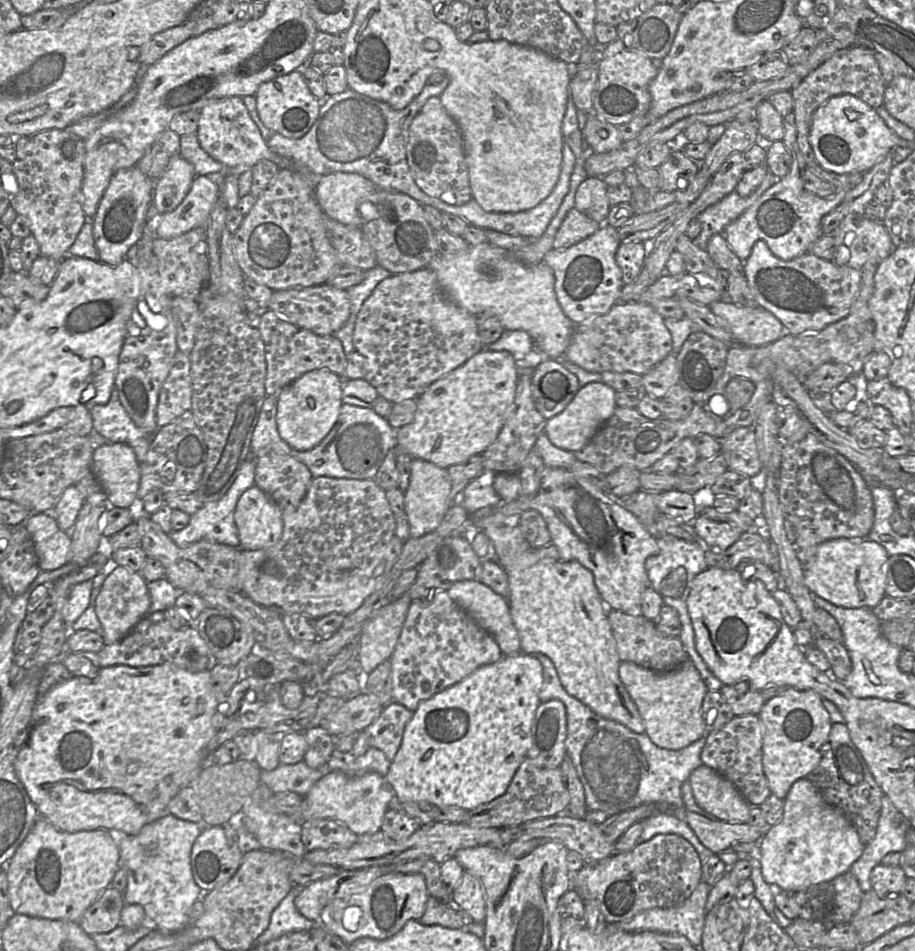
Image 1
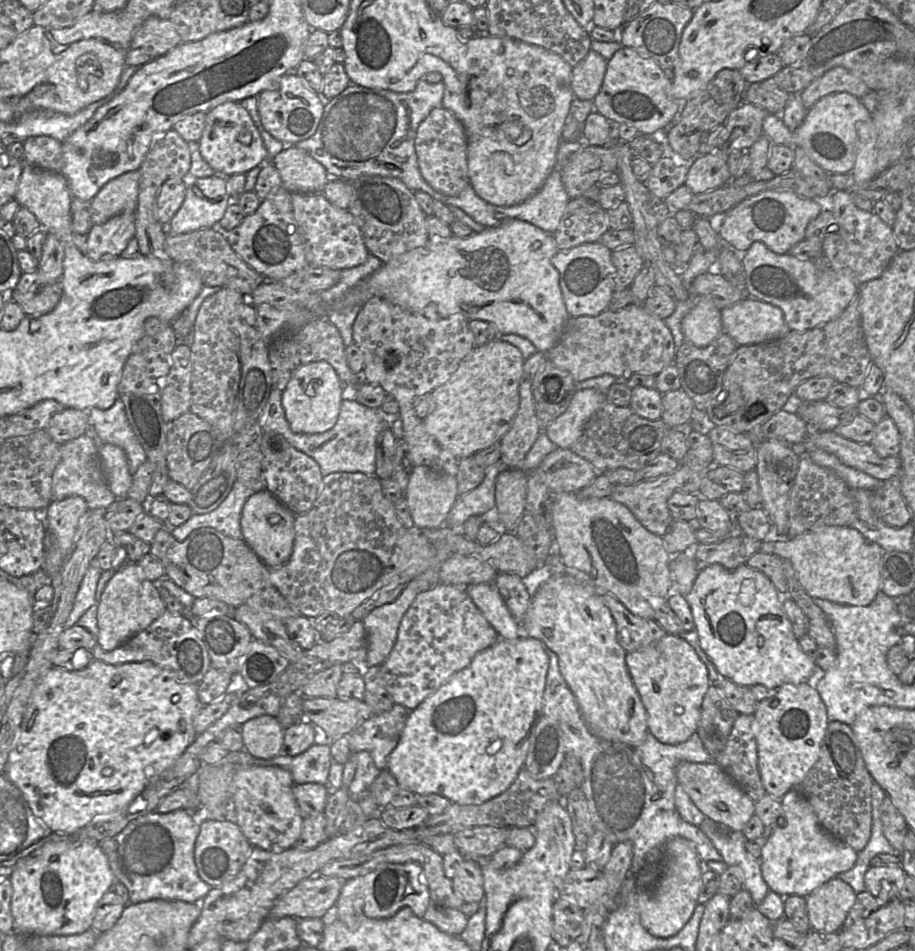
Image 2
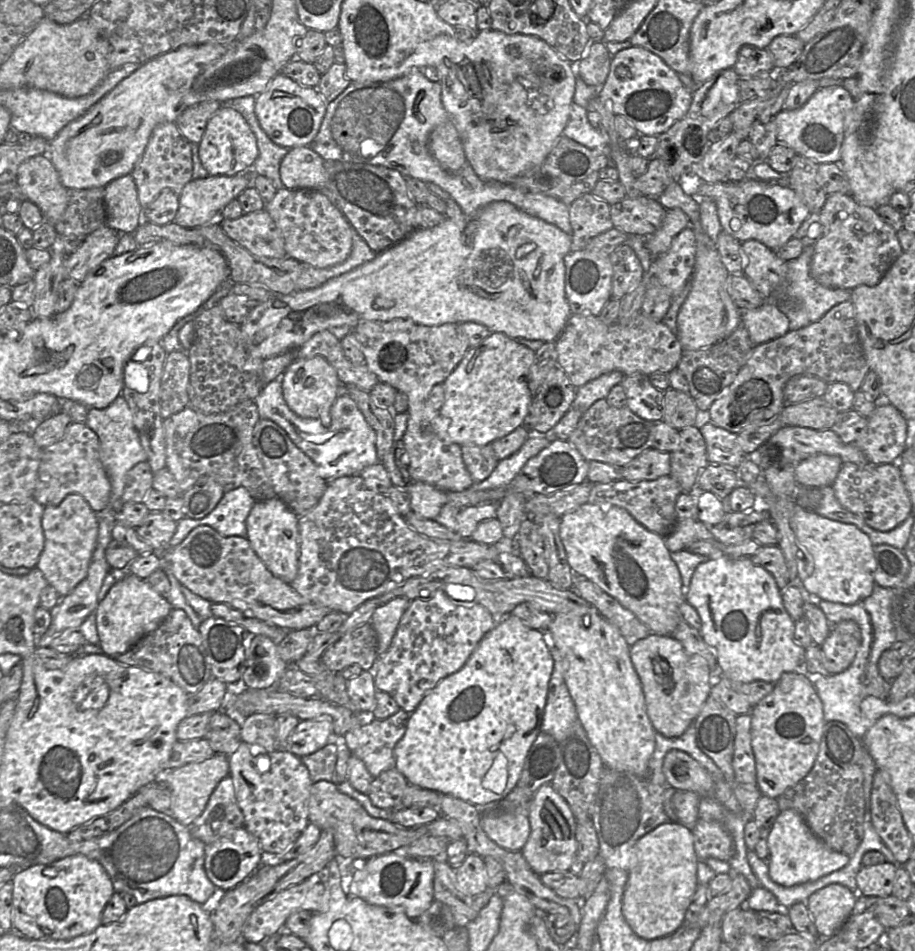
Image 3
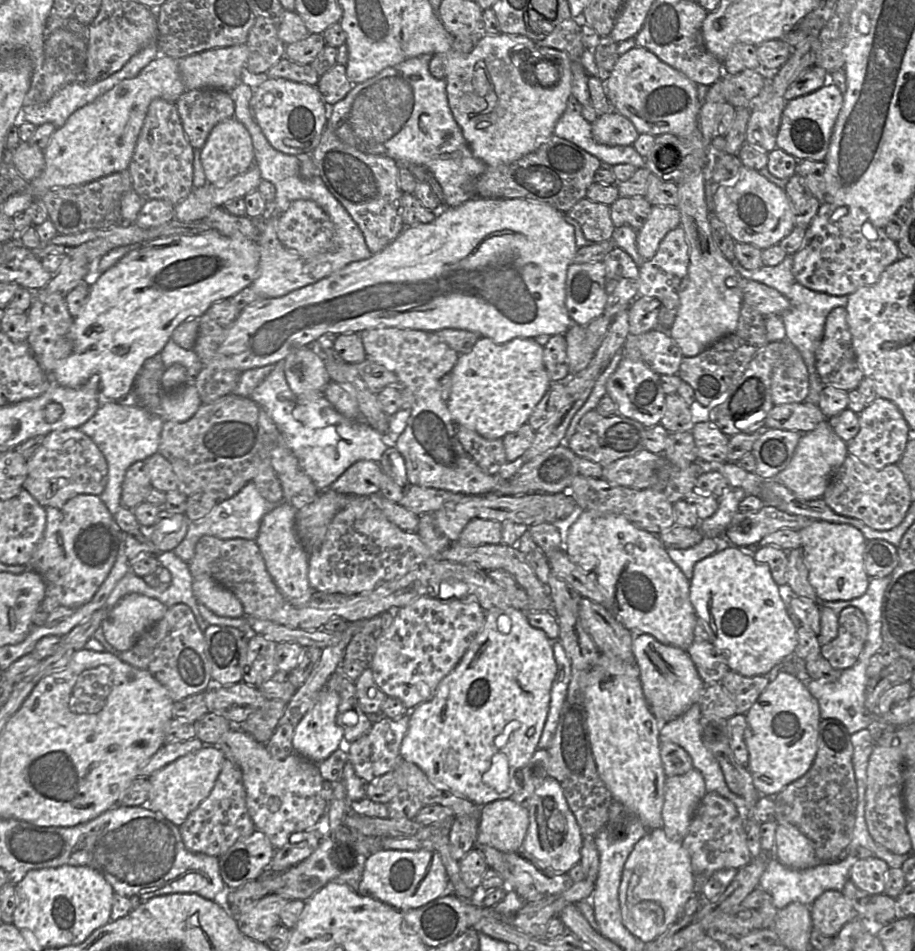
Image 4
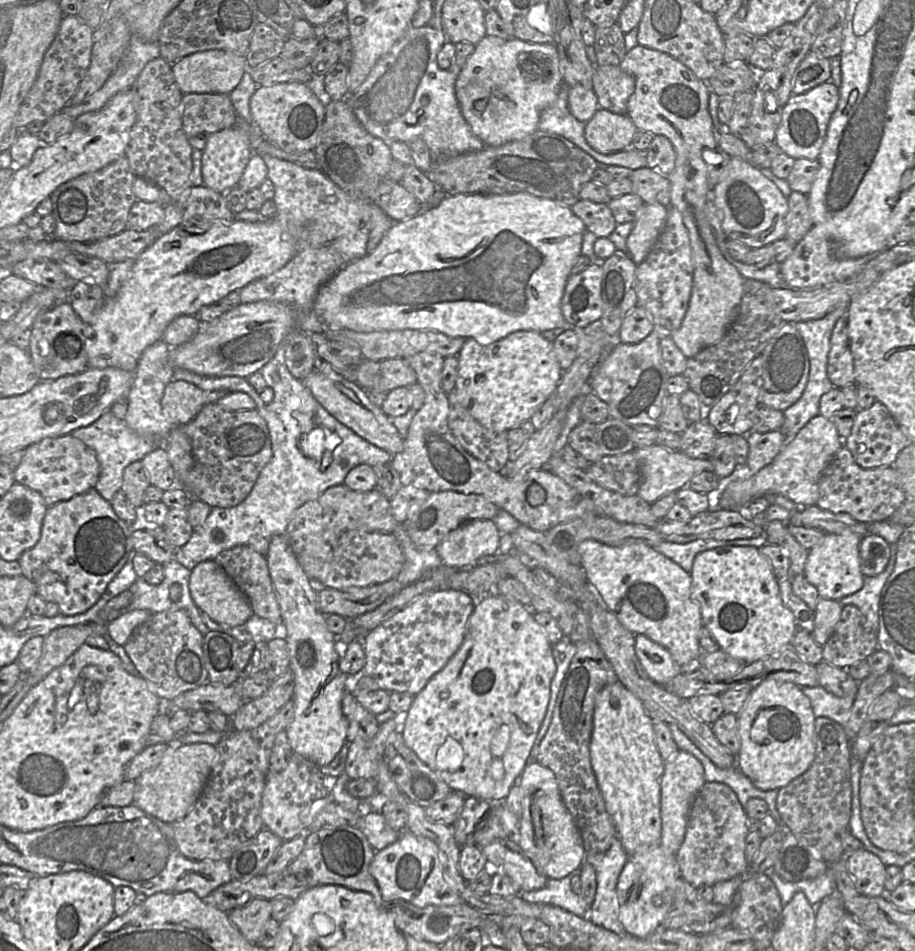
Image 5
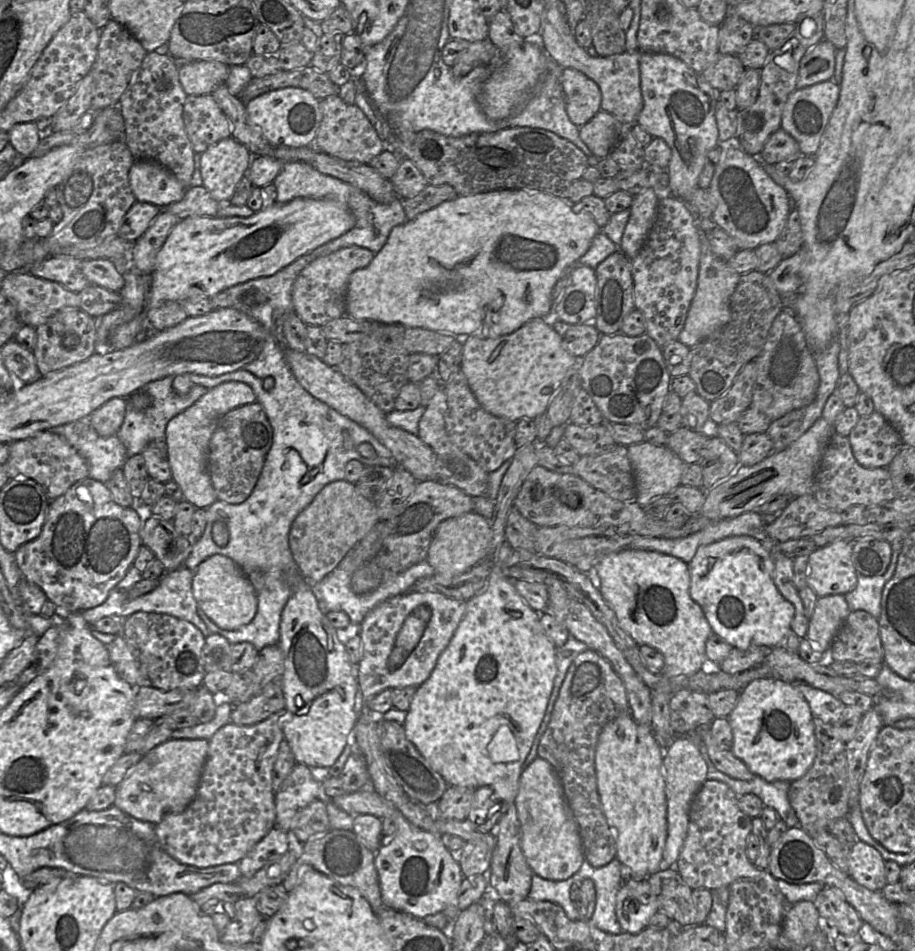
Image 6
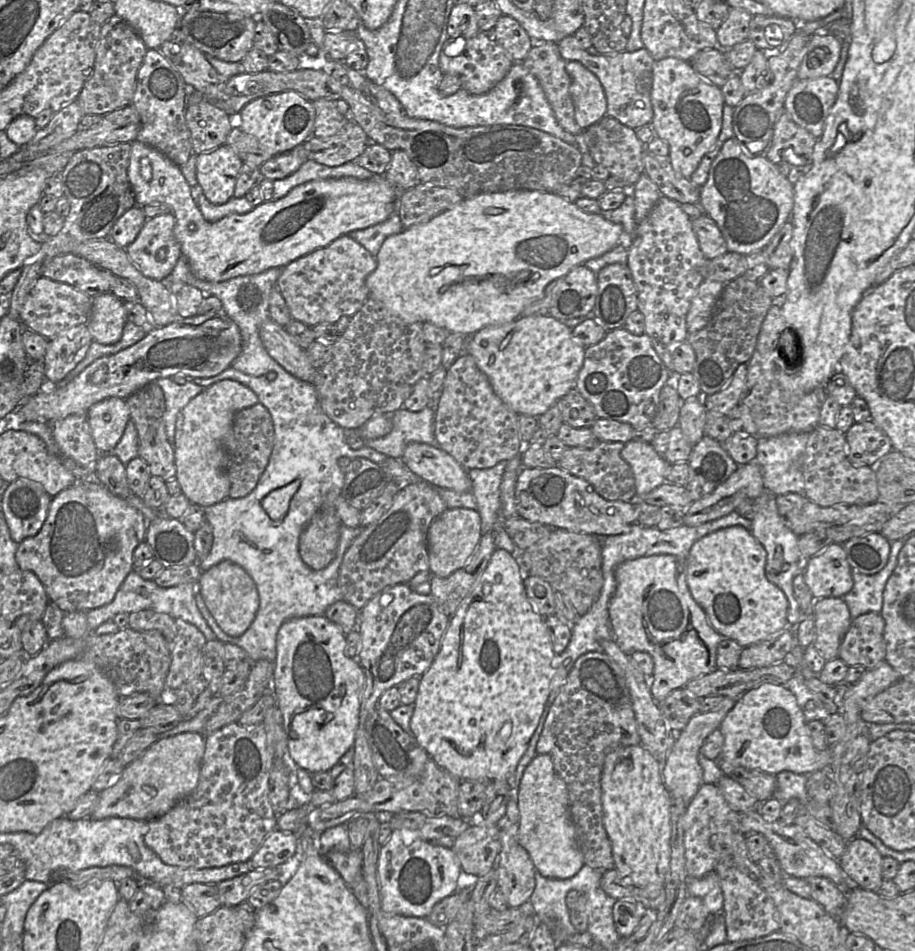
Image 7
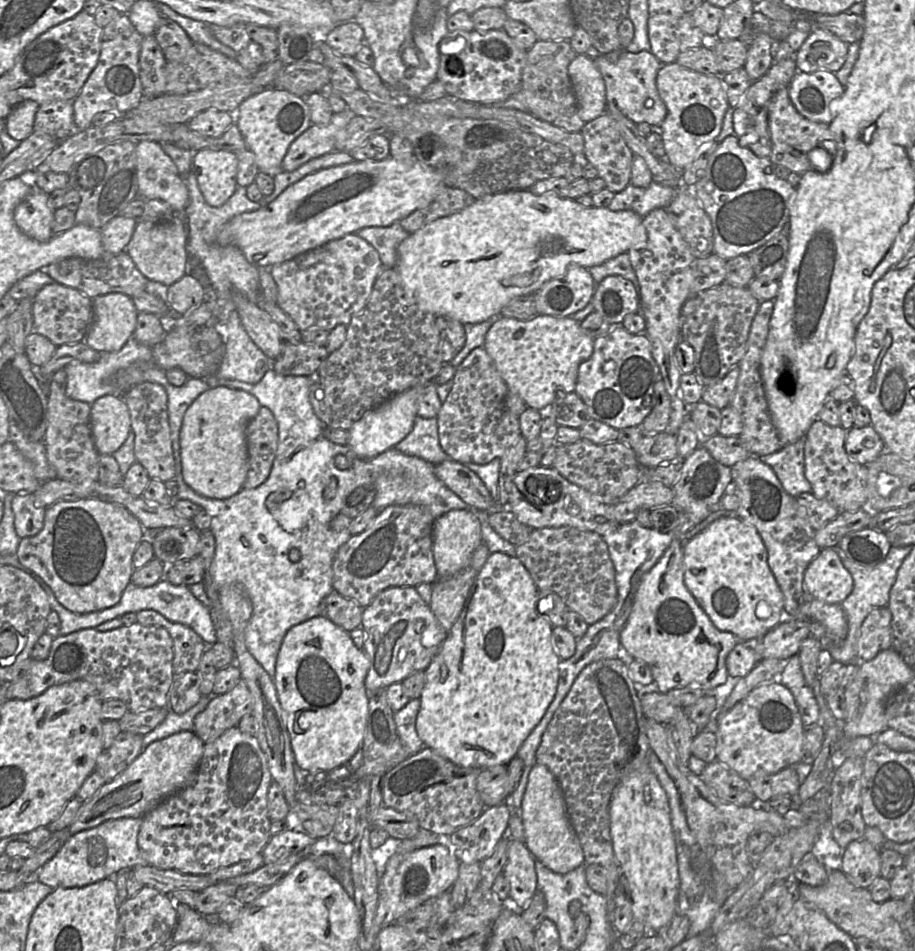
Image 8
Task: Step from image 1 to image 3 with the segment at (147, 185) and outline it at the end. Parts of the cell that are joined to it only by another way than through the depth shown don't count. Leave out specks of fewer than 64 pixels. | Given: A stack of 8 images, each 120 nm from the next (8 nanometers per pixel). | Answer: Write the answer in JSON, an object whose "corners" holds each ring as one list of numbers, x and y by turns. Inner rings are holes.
{"corners":[[107,225,87,235,81,246,65,261,64,279,82,282,104,260,113,257,119,233]]}

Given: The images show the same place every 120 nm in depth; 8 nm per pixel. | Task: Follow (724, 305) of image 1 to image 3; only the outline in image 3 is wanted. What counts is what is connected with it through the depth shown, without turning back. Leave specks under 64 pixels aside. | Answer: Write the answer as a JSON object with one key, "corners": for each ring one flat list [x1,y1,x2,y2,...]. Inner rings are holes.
{"corners":[[767,300,758,308,741,311,741,321,755,346,784,336,789,331,787,316,773,300]]}

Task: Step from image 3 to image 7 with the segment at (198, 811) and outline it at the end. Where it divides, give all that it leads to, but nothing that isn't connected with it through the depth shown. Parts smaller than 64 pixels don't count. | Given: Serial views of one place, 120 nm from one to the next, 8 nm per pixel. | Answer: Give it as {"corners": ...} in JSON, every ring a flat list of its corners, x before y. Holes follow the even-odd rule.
{"corners":[[184,732,158,739,139,758,127,765,109,787,100,792,99,802,90,817,95,820,122,817,150,821,164,815,197,787,204,752,205,737,199,732]]}

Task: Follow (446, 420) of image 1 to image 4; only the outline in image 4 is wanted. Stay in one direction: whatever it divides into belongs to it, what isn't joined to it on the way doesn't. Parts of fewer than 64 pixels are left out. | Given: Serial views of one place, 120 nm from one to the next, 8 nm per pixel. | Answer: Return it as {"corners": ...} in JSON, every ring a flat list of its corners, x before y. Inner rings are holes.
{"corners":[[481,336,470,352,459,356,451,371,452,388,447,406,457,426,496,440,527,423,551,385,543,353,544,347,534,338,514,338,498,344]]}

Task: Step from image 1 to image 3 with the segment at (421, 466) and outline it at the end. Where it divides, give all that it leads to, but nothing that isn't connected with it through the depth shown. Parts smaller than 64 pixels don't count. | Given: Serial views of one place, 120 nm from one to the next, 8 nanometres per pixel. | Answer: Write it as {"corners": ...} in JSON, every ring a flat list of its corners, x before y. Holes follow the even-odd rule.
{"corners":[[411,482,407,490,411,510,426,519,435,520,442,507,449,502,446,491,424,482]]}

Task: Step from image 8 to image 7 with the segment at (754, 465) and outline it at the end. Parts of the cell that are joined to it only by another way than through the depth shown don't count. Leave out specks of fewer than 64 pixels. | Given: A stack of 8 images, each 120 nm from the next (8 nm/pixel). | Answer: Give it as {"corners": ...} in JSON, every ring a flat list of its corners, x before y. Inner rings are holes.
{"corners":[[764,489,753,500,755,504,755,516,752,519,751,533,763,545,767,552,766,577,785,593,789,602,787,614,788,626,796,628,802,619,802,611,794,595,793,580,796,575,805,571,809,557,801,553,798,546,799,536,787,526,785,518,780,515,776,504,776,496,770,490]]}

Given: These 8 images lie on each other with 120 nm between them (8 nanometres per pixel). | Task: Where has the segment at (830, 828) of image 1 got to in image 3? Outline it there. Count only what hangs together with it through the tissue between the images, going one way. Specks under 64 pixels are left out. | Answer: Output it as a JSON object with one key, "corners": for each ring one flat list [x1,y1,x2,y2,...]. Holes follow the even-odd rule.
{"corners":[[794,809,780,811,768,837,769,856,766,860,770,878,777,884,790,887,815,881,848,864,850,856,832,850,809,828]]}

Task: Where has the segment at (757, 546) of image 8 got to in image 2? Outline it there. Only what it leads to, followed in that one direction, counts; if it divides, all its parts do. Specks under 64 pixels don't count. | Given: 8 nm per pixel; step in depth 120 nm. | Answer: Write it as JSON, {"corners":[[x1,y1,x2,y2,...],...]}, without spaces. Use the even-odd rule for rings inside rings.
{"corners":[[746,563,735,569,727,569,720,564,702,566,685,598,692,612,699,645,724,678,740,686,760,684,767,688,779,688,787,683,807,682,816,673,815,661,802,651,794,635,783,609,781,592,762,571]]}

